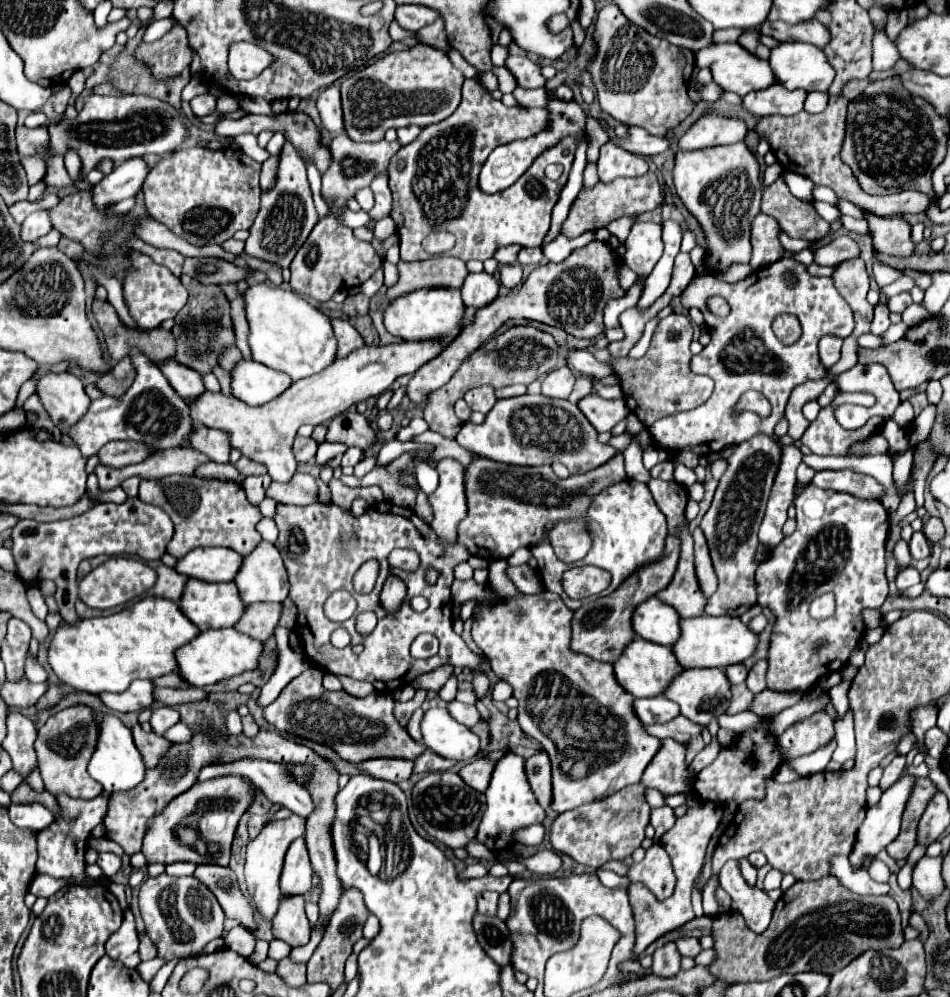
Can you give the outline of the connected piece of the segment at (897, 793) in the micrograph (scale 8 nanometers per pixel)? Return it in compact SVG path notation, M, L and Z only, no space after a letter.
M915 775L899 777L887 791L883 791L879 803L867 809L867 817L865 817L863 825L859 827L859 831L857 831L857 841L855 841L853 851L849 855L849 861L853 863L853 867L861 867L863 859L867 855L877 855L881 849L885 849L897 837L899 827L901 827L901 815L903 815L903 809L905 809L909 797L911 797L911 789L915 785L915 779L917 779Z

